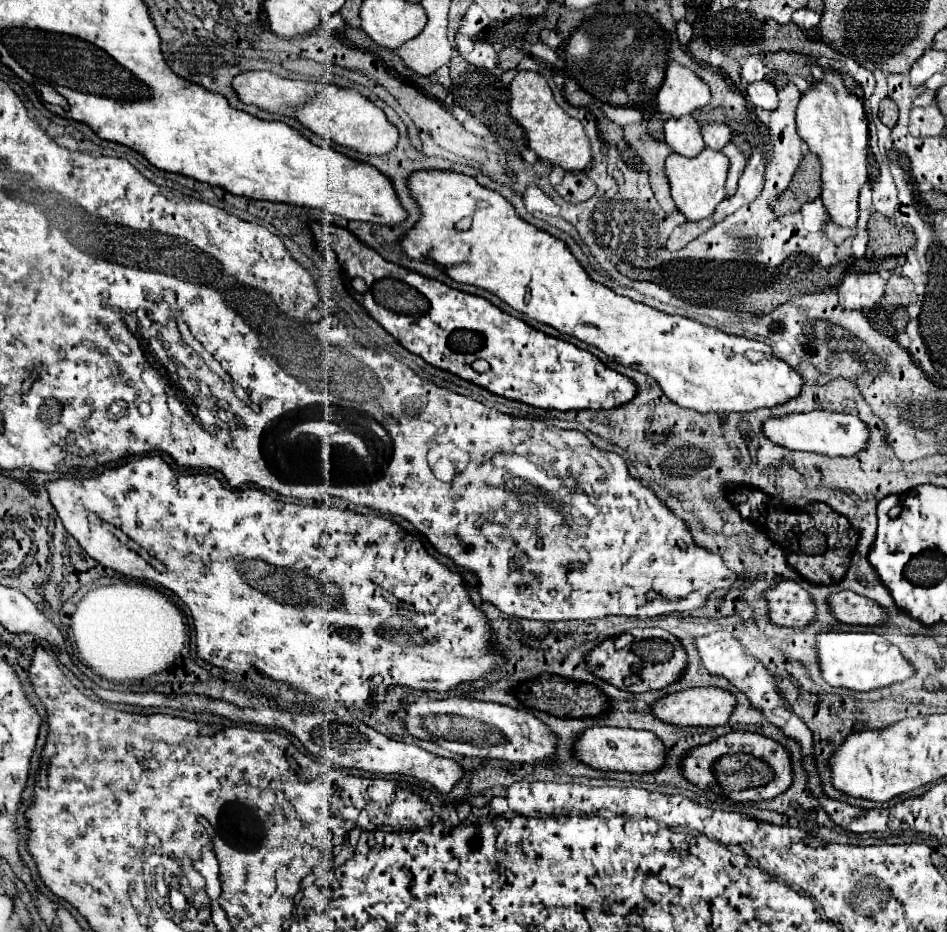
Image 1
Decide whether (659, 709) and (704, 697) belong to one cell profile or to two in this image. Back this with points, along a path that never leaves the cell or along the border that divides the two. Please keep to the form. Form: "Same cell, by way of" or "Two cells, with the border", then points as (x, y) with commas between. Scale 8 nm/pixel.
Same cell, by way of (693, 697)

